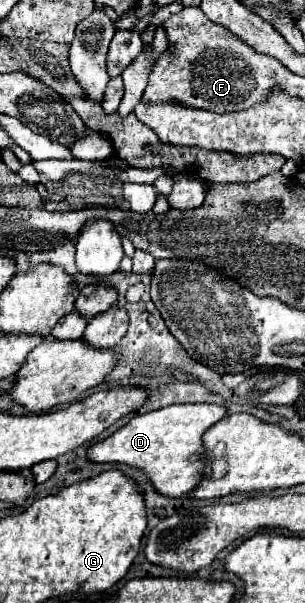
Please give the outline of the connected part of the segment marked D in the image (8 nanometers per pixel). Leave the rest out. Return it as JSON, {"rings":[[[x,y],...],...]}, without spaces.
{"rings":[[[172,404],[154,412],[138,414],[112,436],[96,442],[88,450],[88,458],[92,462],[130,464],[144,470],[160,494],[174,498],[186,496],[198,486],[198,478],[204,478],[208,464],[202,454],[202,434],[226,414],[226,406],[220,404]]]}

